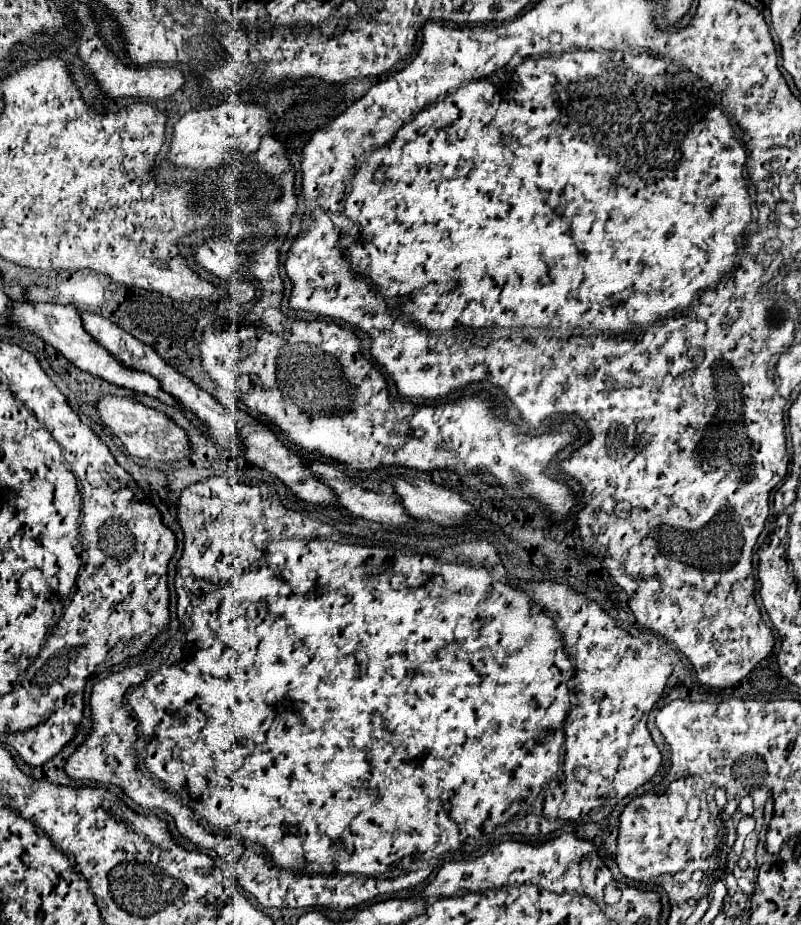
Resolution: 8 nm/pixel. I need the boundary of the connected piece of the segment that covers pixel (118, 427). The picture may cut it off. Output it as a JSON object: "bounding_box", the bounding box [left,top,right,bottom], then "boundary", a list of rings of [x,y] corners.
{"bounding_box":[98,397,190,461],"boundary":[[[104,397],[98,403],[98,413],[102,421],[112,429],[112,433],[122,439],[124,447],[130,455],[150,461],[180,461],[190,455],[190,441],[182,427],[178,427],[170,417],[164,413],[150,409],[138,401],[132,401],[128,397]]]}

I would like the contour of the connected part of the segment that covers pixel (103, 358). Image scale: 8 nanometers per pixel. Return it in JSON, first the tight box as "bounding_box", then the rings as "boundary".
{"bounding_box":[10,303,184,411],"boundary":[[[12,303],[10,323],[20,327],[20,329],[26,329],[26,331],[38,335],[40,339],[44,339],[46,343],[54,345],[68,361],[72,361],[82,371],[98,375],[98,377],[102,377],[102,379],[106,379],[118,387],[126,387],[126,389],[132,389],[136,393],[146,393],[148,397],[154,397],[154,399],[158,399],[170,407],[184,411],[184,407],[180,407],[180,403],[176,403],[176,399],[172,399],[172,395],[162,391],[160,381],[156,381],[152,375],[148,375],[144,371],[136,371],[136,369],[122,365],[110,351],[106,351],[106,347],[96,343],[96,339],[92,339],[92,335],[84,333],[84,325],[82,325],[82,319],[80,319],[80,313],[76,307],[54,305],[54,303]]]}

